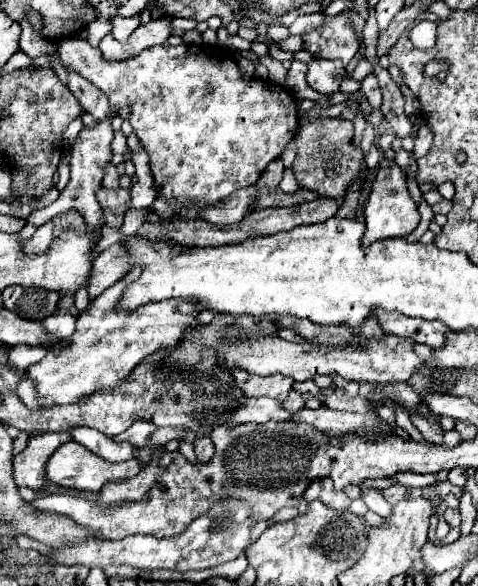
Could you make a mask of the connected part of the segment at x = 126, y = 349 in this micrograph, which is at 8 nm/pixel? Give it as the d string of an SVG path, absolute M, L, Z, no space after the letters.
M140 268L130 270L122 280L90 302L90 308L76 320L76 332L58 342L60 354L52 350L44 360L28 366L24 378L16 386L18 398L30 410L44 410L58 404L74 404L90 394L118 386L138 364L162 348L174 348L180 334L188 332L200 312L196 300L166 300L149 303L136 310L116 310L116 302L130 280L140 276Z

